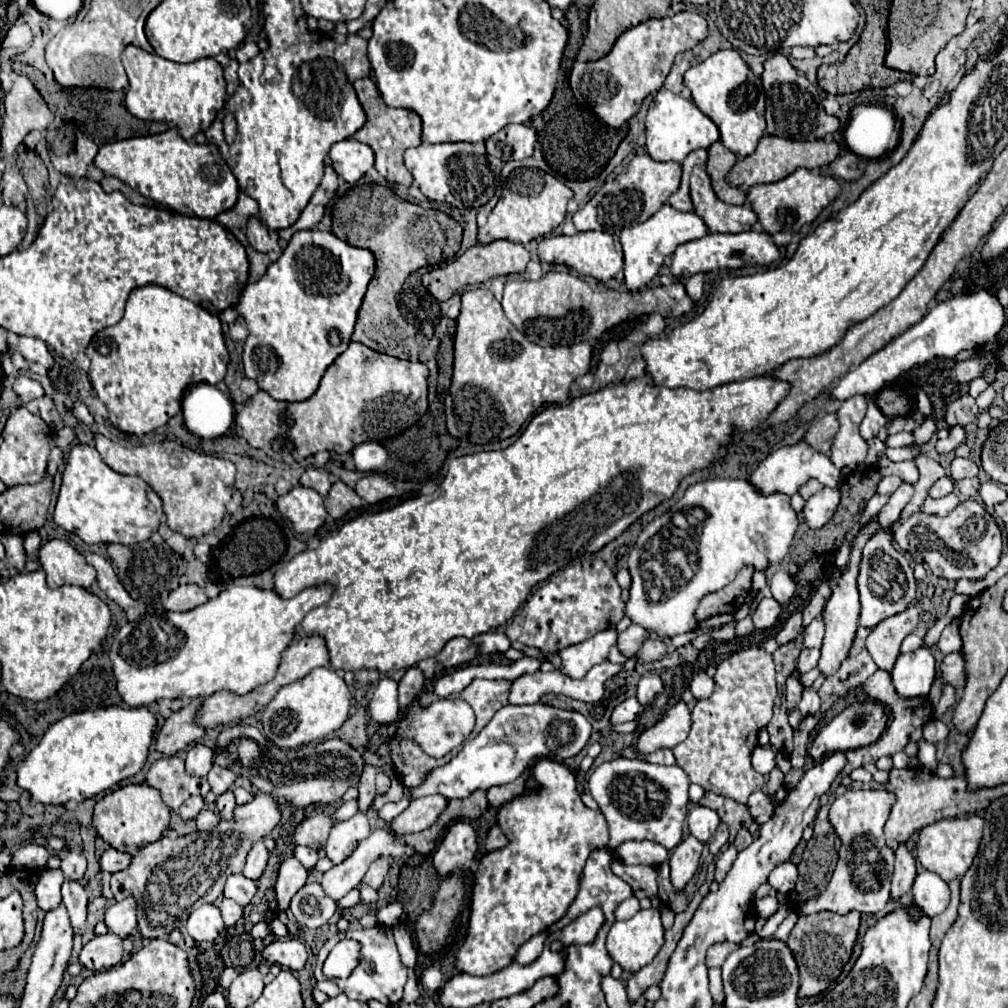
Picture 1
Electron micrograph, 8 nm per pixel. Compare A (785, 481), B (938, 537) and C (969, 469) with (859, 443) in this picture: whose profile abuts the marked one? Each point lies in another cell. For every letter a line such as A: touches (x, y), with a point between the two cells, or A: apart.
A: touches (834, 463)
B: apart
C: apart

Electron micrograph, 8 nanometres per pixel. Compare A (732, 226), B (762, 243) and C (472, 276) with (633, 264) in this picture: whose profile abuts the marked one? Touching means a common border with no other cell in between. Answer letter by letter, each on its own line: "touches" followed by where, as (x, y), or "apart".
A: touches (702, 220)
B: touches (688, 241)
C: apart

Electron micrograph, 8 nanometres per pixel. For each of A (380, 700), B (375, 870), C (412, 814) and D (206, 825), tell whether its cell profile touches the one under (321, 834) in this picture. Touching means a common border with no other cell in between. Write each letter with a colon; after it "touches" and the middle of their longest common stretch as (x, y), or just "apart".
A: apart
B: apart
C: apart
D: apart

